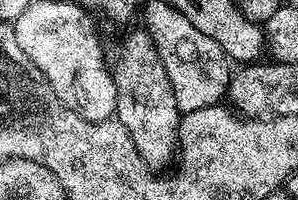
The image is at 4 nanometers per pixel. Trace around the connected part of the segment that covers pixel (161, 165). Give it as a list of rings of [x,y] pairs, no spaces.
[[[139,32],[131,38],[122,63],[115,65],[112,73],[116,84],[116,121],[128,128],[142,163],[150,170],[162,172],[179,153],[178,125],[182,114],[176,104],[176,92],[172,92],[172,80],[164,72],[164,60],[160,60],[160,52],[156,52],[149,34]]]

